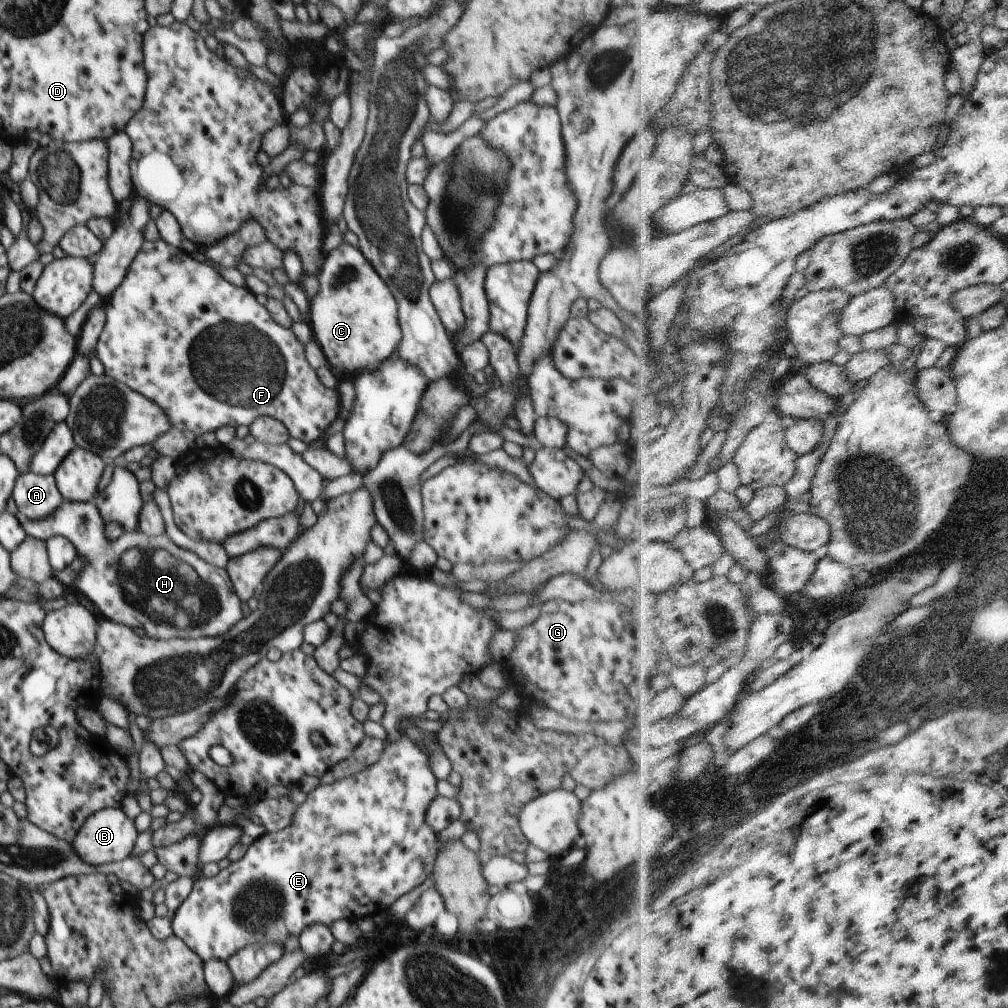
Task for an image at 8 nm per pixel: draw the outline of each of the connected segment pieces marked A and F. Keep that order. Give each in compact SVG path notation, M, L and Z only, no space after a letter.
M32 472L20 474L11 497L18 510L30 520L40 520L51 515L65 501L53 475Z
M161 238L144 241L132 264L128 267L124 280L111 294L110 300L105 302L104 309L106 313L105 325L96 343L95 354L102 361L105 374L117 380L118 383L139 392L147 399L153 400L165 410L165 415L169 416L171 427L178 428L178 430L190 430L199 440L201 435L206 434L206 432L215 432L220 427L233 426L237 428L241 424L250 426L258 416L269 416L284 424L292 438L298 438L298 440L310 445L322 438L326 429L339 418L342 406L337 389L327 388L320 383L316 371L306 360L305 346L296 338L292 329L276 324L263 301L250 289L231 284L220 275L219 270L207 263L195 260L182 248L172 246Z

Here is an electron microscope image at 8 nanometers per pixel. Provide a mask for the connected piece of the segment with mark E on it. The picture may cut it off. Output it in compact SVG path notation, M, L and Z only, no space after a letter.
M400 736L396 740L388 740L385 744L381 760L364 769L361 773L337 780L329 785L320 785L316 790L308 794L308 798L298 808L294 808L293 822L286 828L276 833L266 833L249 846L246 854L239 860L231 863L227 868L220 869L219 874L212 878L198 876L194 879L193 889L188 898L176 909L171 918L173 934L186 943L200 958L206 962L208 959L220 959L224 962L240 949L248 945L265 942L278 943L284 948L284 942L289 936L300 936L300 933L309 924L324 924L330 928L334 921L356 921L358 918L376 916L380 912L388 912L388 909L400 896L408 894L416 886L420 886L428 878L435 865L437 851L439 850L438 834L426 822L426 811L430 803L437 797L437 778L429 767L429 751L425 743L412 742L406 736Z

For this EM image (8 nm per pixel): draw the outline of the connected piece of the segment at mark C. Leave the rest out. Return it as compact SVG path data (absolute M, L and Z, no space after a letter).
M344 242L327 254L321 272L318 276L319 291L309 301L308 320L313 330L314 340L323 350L327 362L332 368L344 370L352 377L360 372L376 366L376 362L386 360L398 353L403 332L399 323L398 305L395 296L388 285L370 264L370 261L362 254L358 247Z

